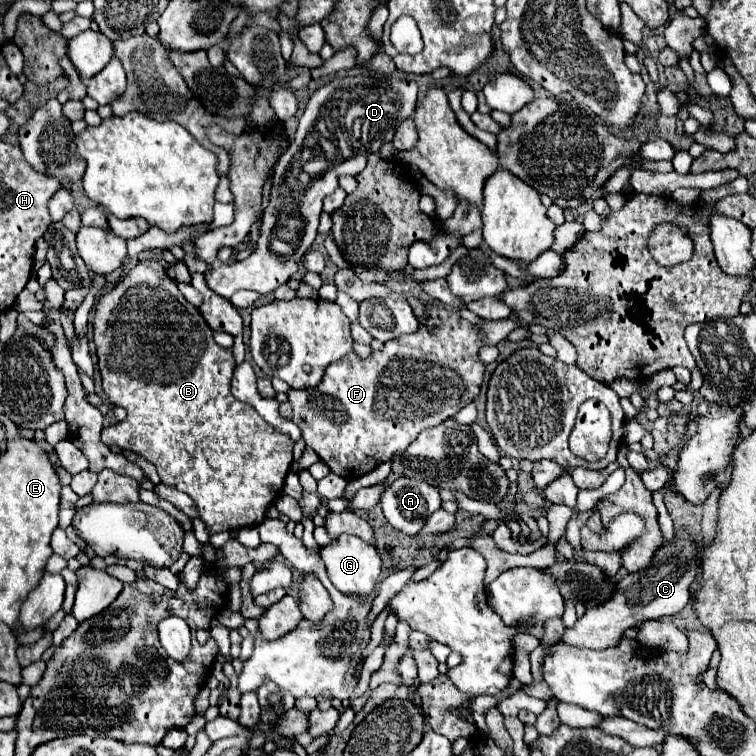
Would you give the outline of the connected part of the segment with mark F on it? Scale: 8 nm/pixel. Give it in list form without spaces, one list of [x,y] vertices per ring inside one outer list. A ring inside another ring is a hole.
[[[428,304],[428,316],[428,320],[420,322],[416,334],[386,342],[380,352],[374,352],[366,360],[350,352],[340,364],[330,364],[326,368],[318,386],[304,390],[292,388],[286,392],[294,408],[292,422],[302,430],[306,446],[312,448],[334,474],[354,480],[374,470],[378,464],[390,460],[394,452],[406,450],[422,430],[442,424],[478,396],[484,378],[484,364],[478,358],[482,346],[478,332],[468,320],[462,320],[456,312],[442,306]]]

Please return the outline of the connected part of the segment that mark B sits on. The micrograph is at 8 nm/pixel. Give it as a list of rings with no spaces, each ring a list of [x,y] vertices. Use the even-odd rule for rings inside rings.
[[[146,260],[146,262],[136,264],[110,292],[106,292],[98,300],[92,326],[94,326],[94,344],[96,344],[98,366],[100,366],[100,376],[102,376],[102,392],[110,400],[110,404],[122,406],[128,412],[122,422],[102,430],[102,442],[106,446],[120,446],[122,450],[132,450],[132,452],[144,456],[146,460],[150,460],[158,468],[158,474],[160,474],[164,484],[174,486],[174,488],[190,494],[196,500],[198,518],[206,524],[210,534],[232,532],[232,530],[240,530],[240,528],[246,528],[246,526],[258,526],[266,518],[266,510],[282,496],[284,478],[286,478],[286,474],[290,472],[290,466],[292,466],[292,446],[294,446],[294,442],[292,442],[290,436],[280,434],[274,428],[270,428],[254,408],[250,408],[248,404],[242,404],[240,400],[236,400],[232,396],[230,380],[232,380],[232,372],[236,368],[232,350],[222,348],[222,346],[218,346],[214,342],[210,326],[206,324],[206,320],[202,318],[198,308],[194,308],[180,294],[176,282],[166,274],[164,266],[160,262],[156,262],[156,260]]]

